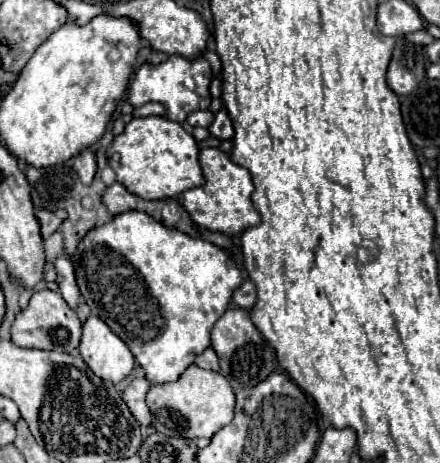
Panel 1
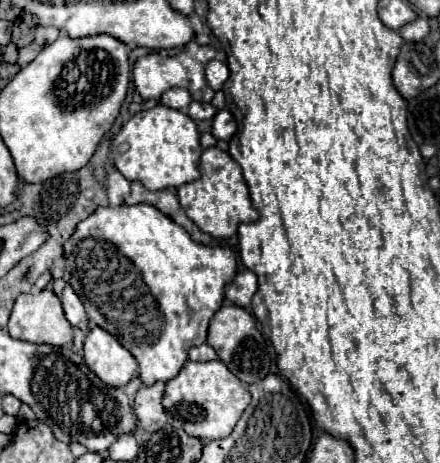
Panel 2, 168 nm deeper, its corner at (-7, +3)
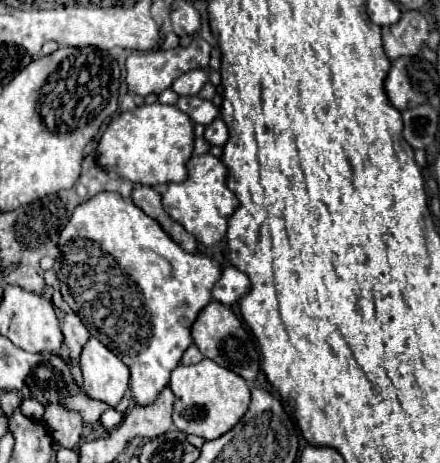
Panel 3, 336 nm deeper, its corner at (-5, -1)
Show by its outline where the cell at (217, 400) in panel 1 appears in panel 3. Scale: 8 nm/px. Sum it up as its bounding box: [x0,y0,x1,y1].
[169,358,251,440]

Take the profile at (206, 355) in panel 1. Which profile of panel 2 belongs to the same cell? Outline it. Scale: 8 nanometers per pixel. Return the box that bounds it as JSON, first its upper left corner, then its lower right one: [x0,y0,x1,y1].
[189,344,217,362]

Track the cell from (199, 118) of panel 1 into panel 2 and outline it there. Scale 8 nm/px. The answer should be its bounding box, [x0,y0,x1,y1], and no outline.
[187,102,215,122]

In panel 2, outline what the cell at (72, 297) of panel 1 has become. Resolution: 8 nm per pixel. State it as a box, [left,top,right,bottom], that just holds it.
[61,278,89,330]

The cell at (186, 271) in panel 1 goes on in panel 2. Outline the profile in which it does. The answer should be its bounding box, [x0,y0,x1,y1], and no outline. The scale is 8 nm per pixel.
[65,204,237,386]

